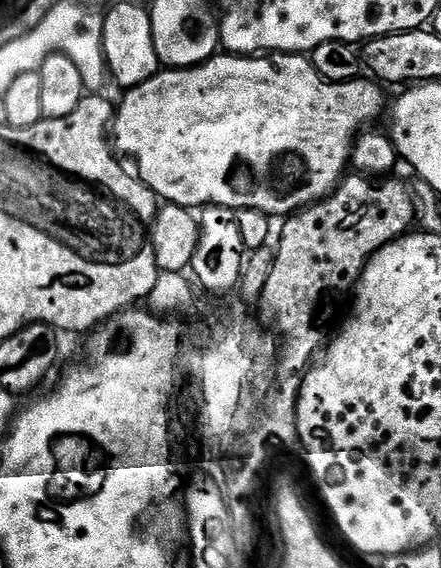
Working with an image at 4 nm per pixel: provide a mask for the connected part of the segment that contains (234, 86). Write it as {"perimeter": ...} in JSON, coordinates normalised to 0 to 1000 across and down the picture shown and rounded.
{"perimeter":[[[639,92],[635,95],[585,95],[580,99],[540,99],[535,95],[492,95],[481,106],[467,106],[449,113],[444,120],[385,120],[361,123],[333,144],[290,157],[283,169],[261,190],[261,210],[252,220],[252,239],[261,248],[261,261],[277,276],[295,275],[311,287],[308,308],[333,329],[367,354],[401,359],[408,366],[454,370],[472,361],[506,363],[544,370],[567,366],[587,370],[612,384],[653,384],[667,373],[698,366],[701,361],[735,352],[785,308],[796,289],[800,255],[821,229],[834,227],[837,218],[864,195],[875,195],[878,176],[866,150],[844,139],[812,137],[791,141],[782,148],[755,148],[748,141],[735,141],[719,129],[707,104],[692,95]]]}

